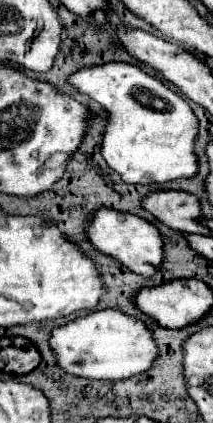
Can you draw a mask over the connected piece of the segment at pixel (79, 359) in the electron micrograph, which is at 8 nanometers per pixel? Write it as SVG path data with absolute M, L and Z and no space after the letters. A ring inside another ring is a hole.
M103 309L89 313L85 317L77 317L75 321L57 327L51 337L51 349L57 355L59 367L63 371L87 377L87 379L129 379L141 375L153 367L153 361L159 357L159 347L153 339L151 329L117 309Z

